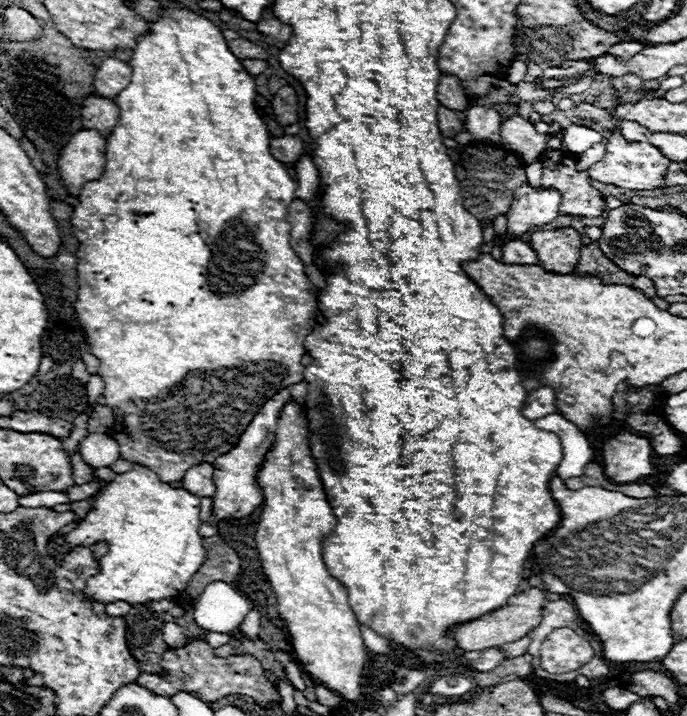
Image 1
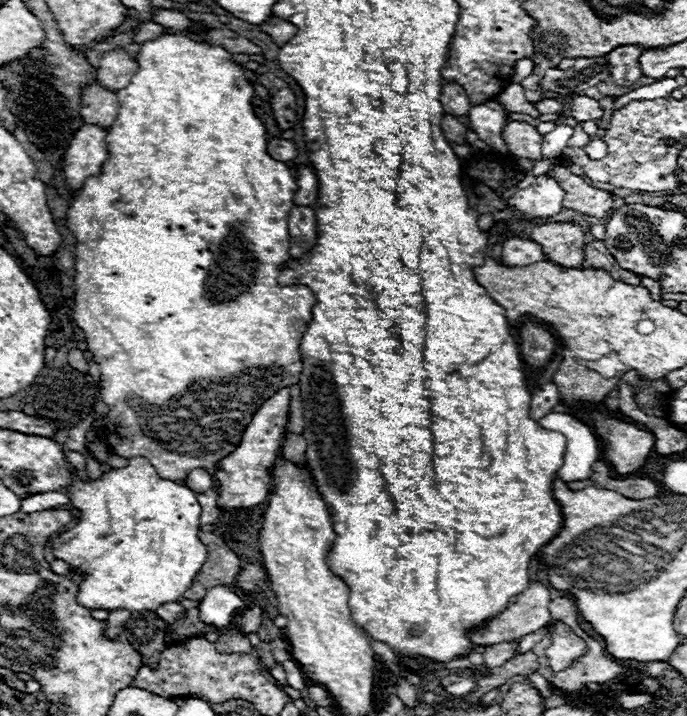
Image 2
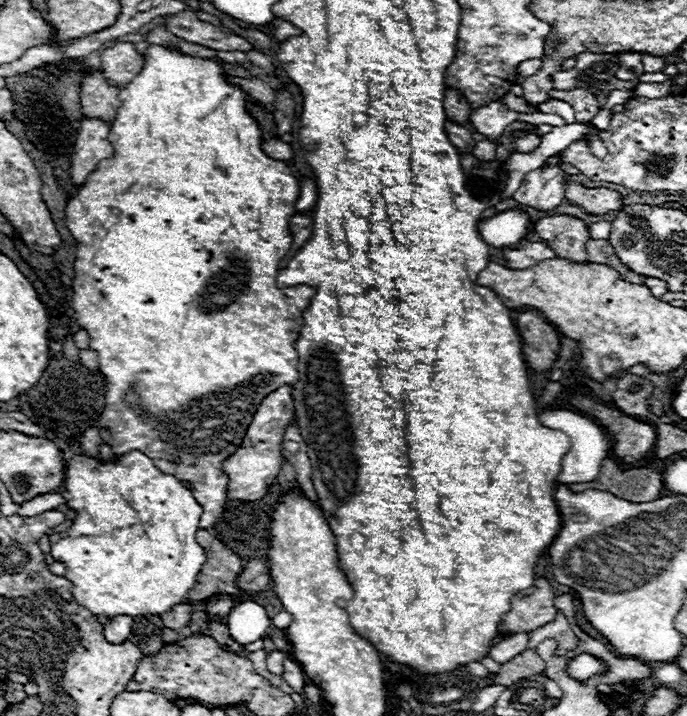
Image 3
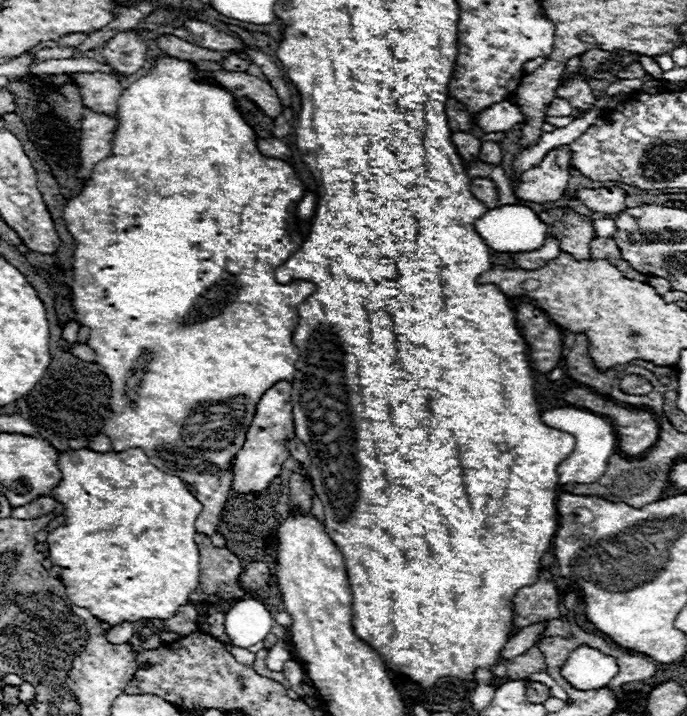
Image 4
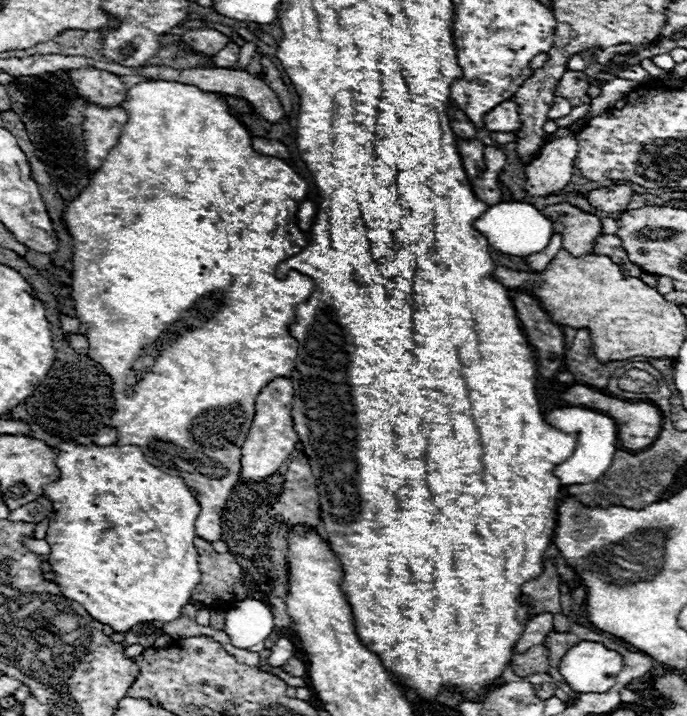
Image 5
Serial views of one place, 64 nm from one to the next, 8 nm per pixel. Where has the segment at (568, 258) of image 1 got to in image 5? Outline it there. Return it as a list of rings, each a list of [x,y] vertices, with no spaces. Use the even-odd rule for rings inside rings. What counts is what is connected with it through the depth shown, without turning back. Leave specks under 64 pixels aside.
[[[568,202],[552,204],[542,210],[554,224],[554,232],[562,234],[562,248],[574,256],[592,252],[594,240],[602,234],[598,216],[588,214]]]

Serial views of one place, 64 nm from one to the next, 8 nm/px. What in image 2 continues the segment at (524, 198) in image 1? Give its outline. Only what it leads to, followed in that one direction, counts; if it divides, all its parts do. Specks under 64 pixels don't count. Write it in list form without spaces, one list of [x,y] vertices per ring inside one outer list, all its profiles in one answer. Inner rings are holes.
[[[524,174],[516,194],[508,204],[516,208],[518,218],[534,220],[558,214],[562,210],[562,198],[564,190],[556,182],[556,178],[550,178],[546,174],[542,176]]]

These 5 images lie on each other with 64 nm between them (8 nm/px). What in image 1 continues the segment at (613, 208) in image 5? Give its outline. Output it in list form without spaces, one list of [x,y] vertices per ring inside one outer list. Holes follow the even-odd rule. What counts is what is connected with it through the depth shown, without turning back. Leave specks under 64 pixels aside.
[[[562,150],[544,152],[544,174],[542,186],[554,186],[562,192],[560,214],[572,216],[602,216],[606,210],[606,200],[602,192],[592,188],[590,178],[586,172],[576,172],[576,160]]]

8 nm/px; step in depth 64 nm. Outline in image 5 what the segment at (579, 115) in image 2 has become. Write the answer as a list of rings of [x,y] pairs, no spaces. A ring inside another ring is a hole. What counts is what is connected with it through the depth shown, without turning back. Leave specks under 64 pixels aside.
[[[566,70],[554,94],[570,100],[572,106],[580,106],[580,104],[590,104],[590,98],[586,96],[586,88],[588,88],[588,76],[584,72]]]

